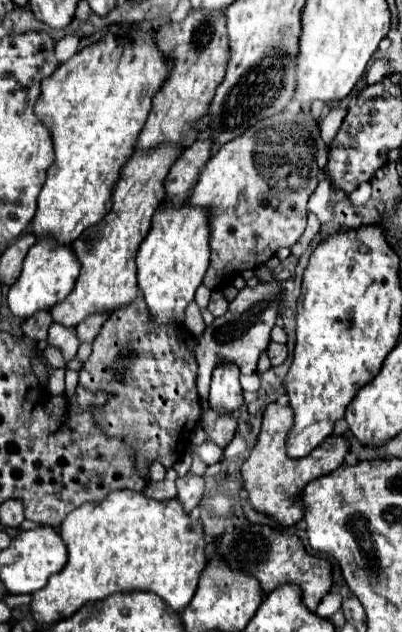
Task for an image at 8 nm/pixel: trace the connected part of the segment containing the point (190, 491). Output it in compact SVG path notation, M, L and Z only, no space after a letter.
M184 475L180 479L176 479L176 487L178 487L178 501L182 503L184 511L190 513L204 491L204 479L202 477L194 477L194 475Z

